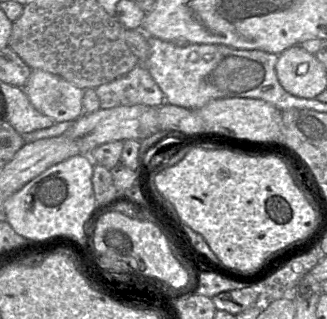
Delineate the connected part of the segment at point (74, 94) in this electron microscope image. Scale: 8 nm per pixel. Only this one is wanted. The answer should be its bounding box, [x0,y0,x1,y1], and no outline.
[22,69,84,122]

